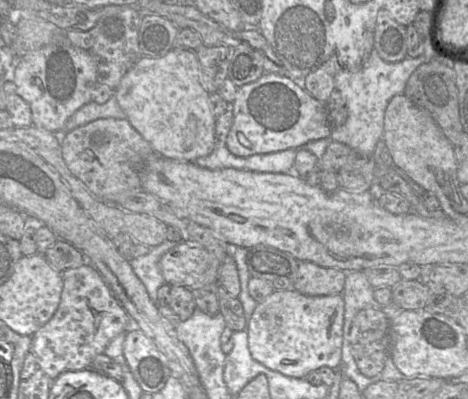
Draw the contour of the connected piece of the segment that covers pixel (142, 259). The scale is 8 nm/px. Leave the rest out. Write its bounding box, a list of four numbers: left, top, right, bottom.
[129,240,178,303]

